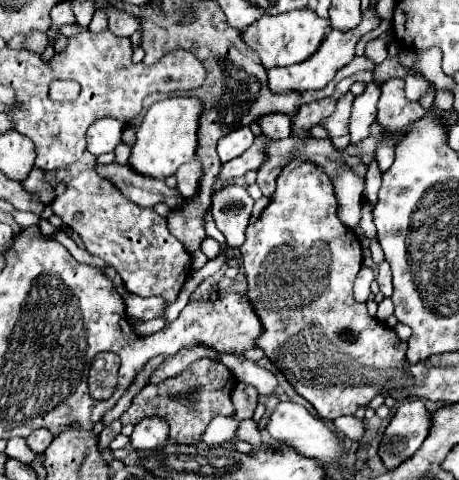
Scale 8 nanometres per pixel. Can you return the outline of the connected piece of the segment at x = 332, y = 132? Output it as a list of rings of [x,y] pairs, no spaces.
[[[352,92],[344,94],[344,96],[338,100],[338,104],[336,104],[336,112],[334,112],[332,116],[328,116],[326,120],[322,120],[320,126],[328,132],[330,138],[348,134],[348,118],[350,118],[352,100],[354,100],[354,94],[352,94]]]

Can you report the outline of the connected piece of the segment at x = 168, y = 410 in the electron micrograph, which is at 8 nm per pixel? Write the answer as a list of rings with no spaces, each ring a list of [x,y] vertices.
[[[198,360],[190,364],[178,376],[164,380],[162,384],[154,386],[150,398],[146,398],[142,406],[142,390],[134,396],[130,410],[120,416],[122,424],[138,424],[146,416],[160,416],[170,426],[170,442],[176,444],[196,444],[204,434],[206,426],[216,416],[232,416],[234,408],[230,402],[230,392],[236,386],[236,376],[220,362],[212,360]]]

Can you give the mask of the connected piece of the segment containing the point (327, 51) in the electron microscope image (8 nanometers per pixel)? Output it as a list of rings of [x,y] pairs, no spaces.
[[[370,6],[370,8],[362,14],[362,22],[360,22],[354,30],[350,30],[350,32],[330,30],[330,32],[326,34],[326,38],[322,40],[322,46],[320,46],[320,48],[314,52],[314,56],[310,56],[306,62],[302,62],[302,64],[292,64],[292,66],[286,66],[286,68],[270,68],[270,70],[268,70],[268,86],[270,86],[270,90],[272,90],[272,92],[286,92],[286,90],[300,90],[300,92],[304,92],[304,90],[320,90],[320,88],[324,88],[324,86],[334,78],[334,74],[354,58],[354,48],[356,48],[358,40],[360,40],[364,34],[376,30],[376,28],[380,26],[380,22],[382,22],[382,20],[380,20],[376,8]]]

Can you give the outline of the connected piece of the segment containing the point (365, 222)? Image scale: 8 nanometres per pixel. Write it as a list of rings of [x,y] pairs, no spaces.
[[[362,194],[362,218],[360,218],[360,228],[362,228],[362,232],[364,232],[368,238],[374,238],[374,236],[376,236],[376,228],[374,228],[374,222],[372,222],[372,204],[370,204],[370,200],[366,198],[366,194]]]

